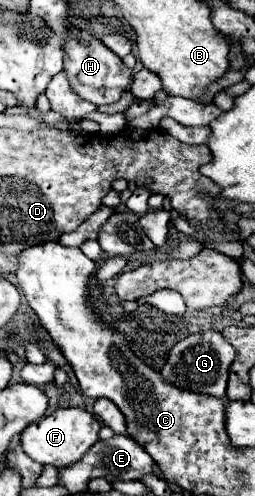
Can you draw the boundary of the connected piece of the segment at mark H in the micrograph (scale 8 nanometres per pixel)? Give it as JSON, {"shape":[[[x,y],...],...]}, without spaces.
{"shape":[[[71,26],[69,36],[63,42],[63,52],[65,52],[65,66],[63,72],[71,84],[71,90],[91,102],[91,104],[113,104],[121,98],[121,94],[129,88],[131,84],[131,70],[121,62],[117,54],[113,54],[101,40],[97,40],[91,32],[87,30],[77,30]]]}

